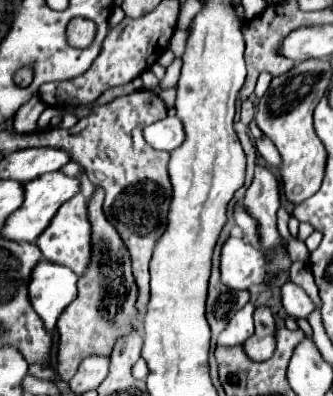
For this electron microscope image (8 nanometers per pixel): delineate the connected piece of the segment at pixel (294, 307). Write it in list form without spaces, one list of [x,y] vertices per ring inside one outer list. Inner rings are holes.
[[[286,282],[282,288],[280,288],[280,296],[282,296],[282,306],[284,310],[290,314],[290,316],[296,316],[296,318],[306,318],[312,310],[314,310],[314,304],[312,300],[308,298],[308,294],[296,286],[294,282]]]

